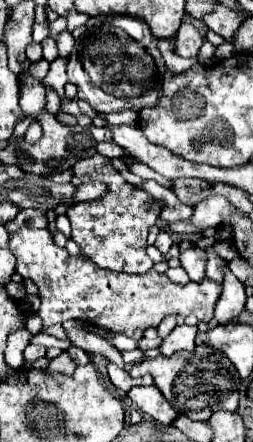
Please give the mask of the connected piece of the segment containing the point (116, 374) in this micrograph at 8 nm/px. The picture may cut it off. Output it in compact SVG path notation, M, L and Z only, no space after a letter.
M114 363L108 365L108 377L110 377L112 385L118 387L118 389L122 389L122 391L130 391L136 385L152 385L152 377L150 375L144 375L140 379L132 379L126 369L120 369Z

